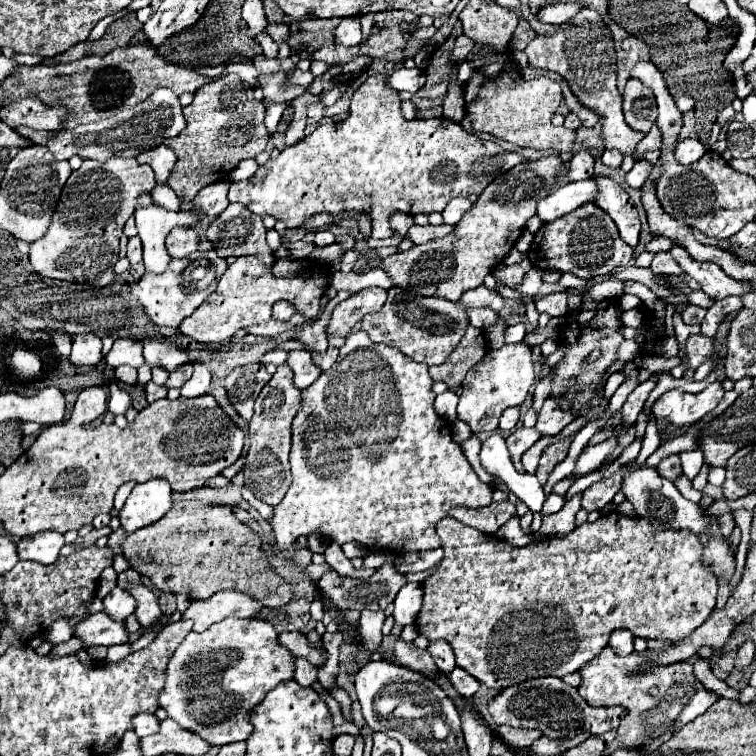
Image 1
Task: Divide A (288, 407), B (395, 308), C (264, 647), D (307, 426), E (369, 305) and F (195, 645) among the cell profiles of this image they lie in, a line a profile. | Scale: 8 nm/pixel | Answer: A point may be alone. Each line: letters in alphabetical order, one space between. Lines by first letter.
A
B
C F
D
E

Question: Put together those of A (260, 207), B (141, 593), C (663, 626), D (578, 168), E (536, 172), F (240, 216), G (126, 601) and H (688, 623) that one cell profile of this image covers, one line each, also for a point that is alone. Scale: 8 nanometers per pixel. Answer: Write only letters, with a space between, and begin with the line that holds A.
A
B
C H
D
E
F
G

